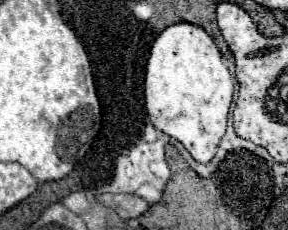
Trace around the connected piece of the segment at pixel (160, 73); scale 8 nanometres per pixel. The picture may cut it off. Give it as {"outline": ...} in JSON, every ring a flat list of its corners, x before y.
{"outline":[[173,23,153,41,145,69,147,115,157,129,183,143,195,161,209,163,215,157,217,145,225,135,233,91,231,73,203,27]]}

